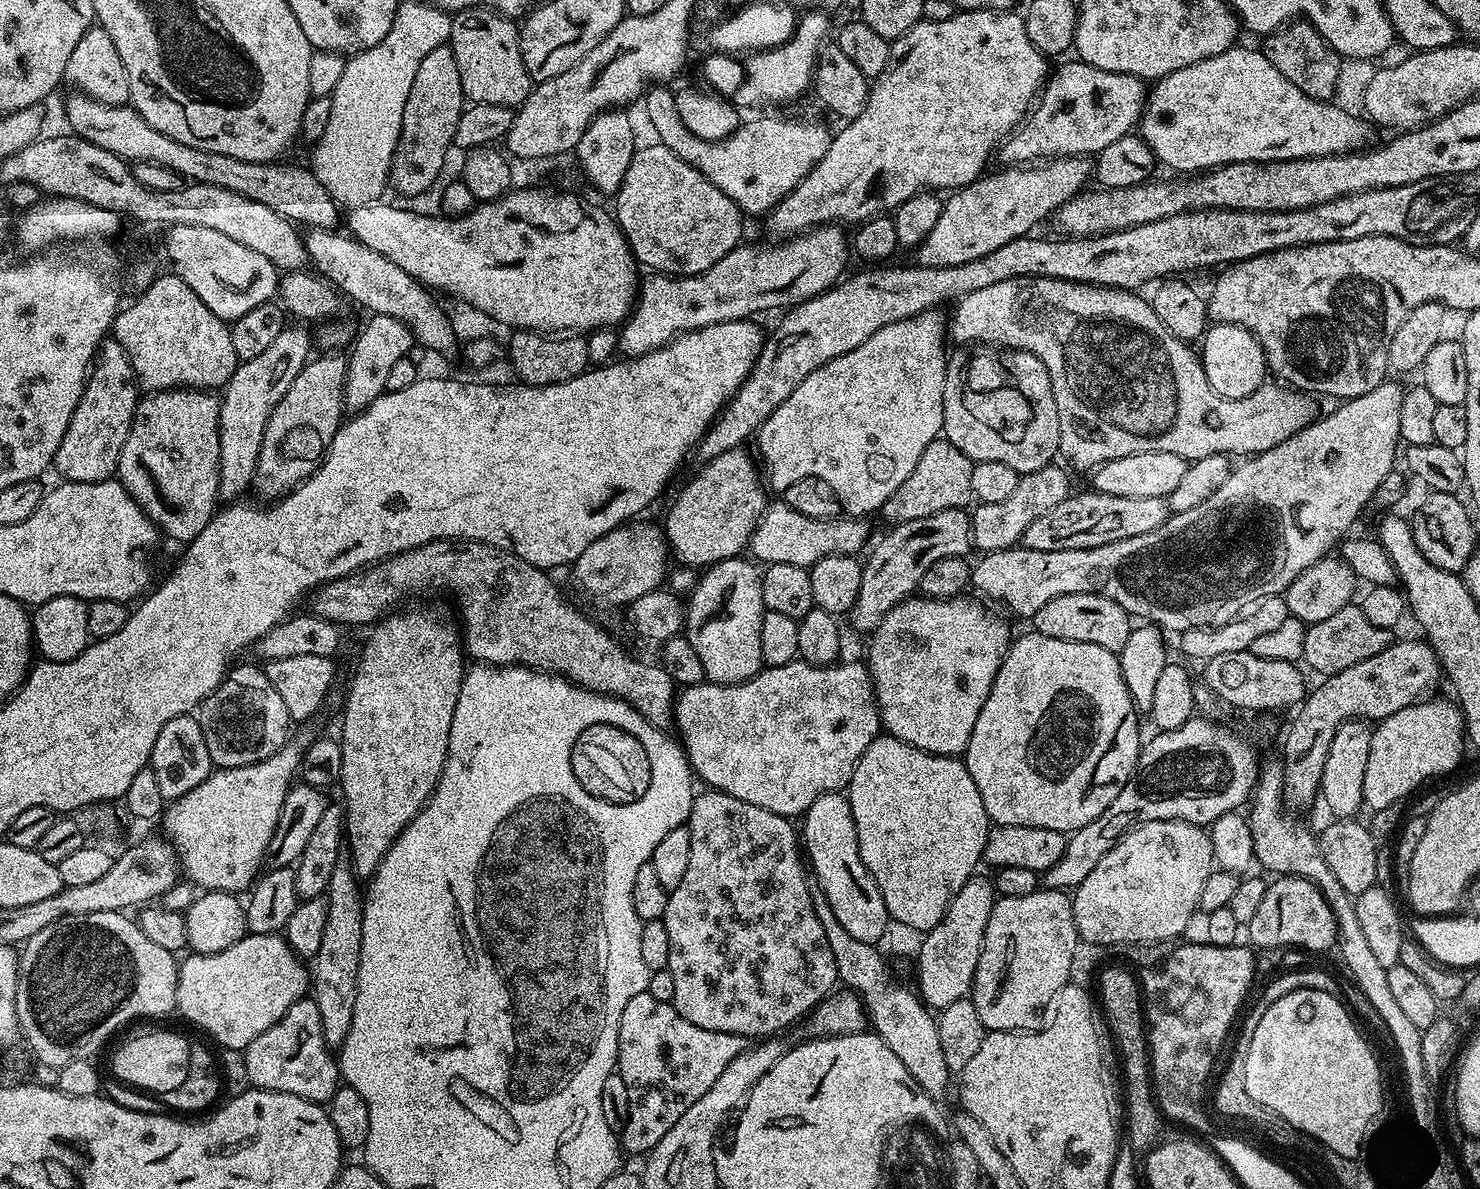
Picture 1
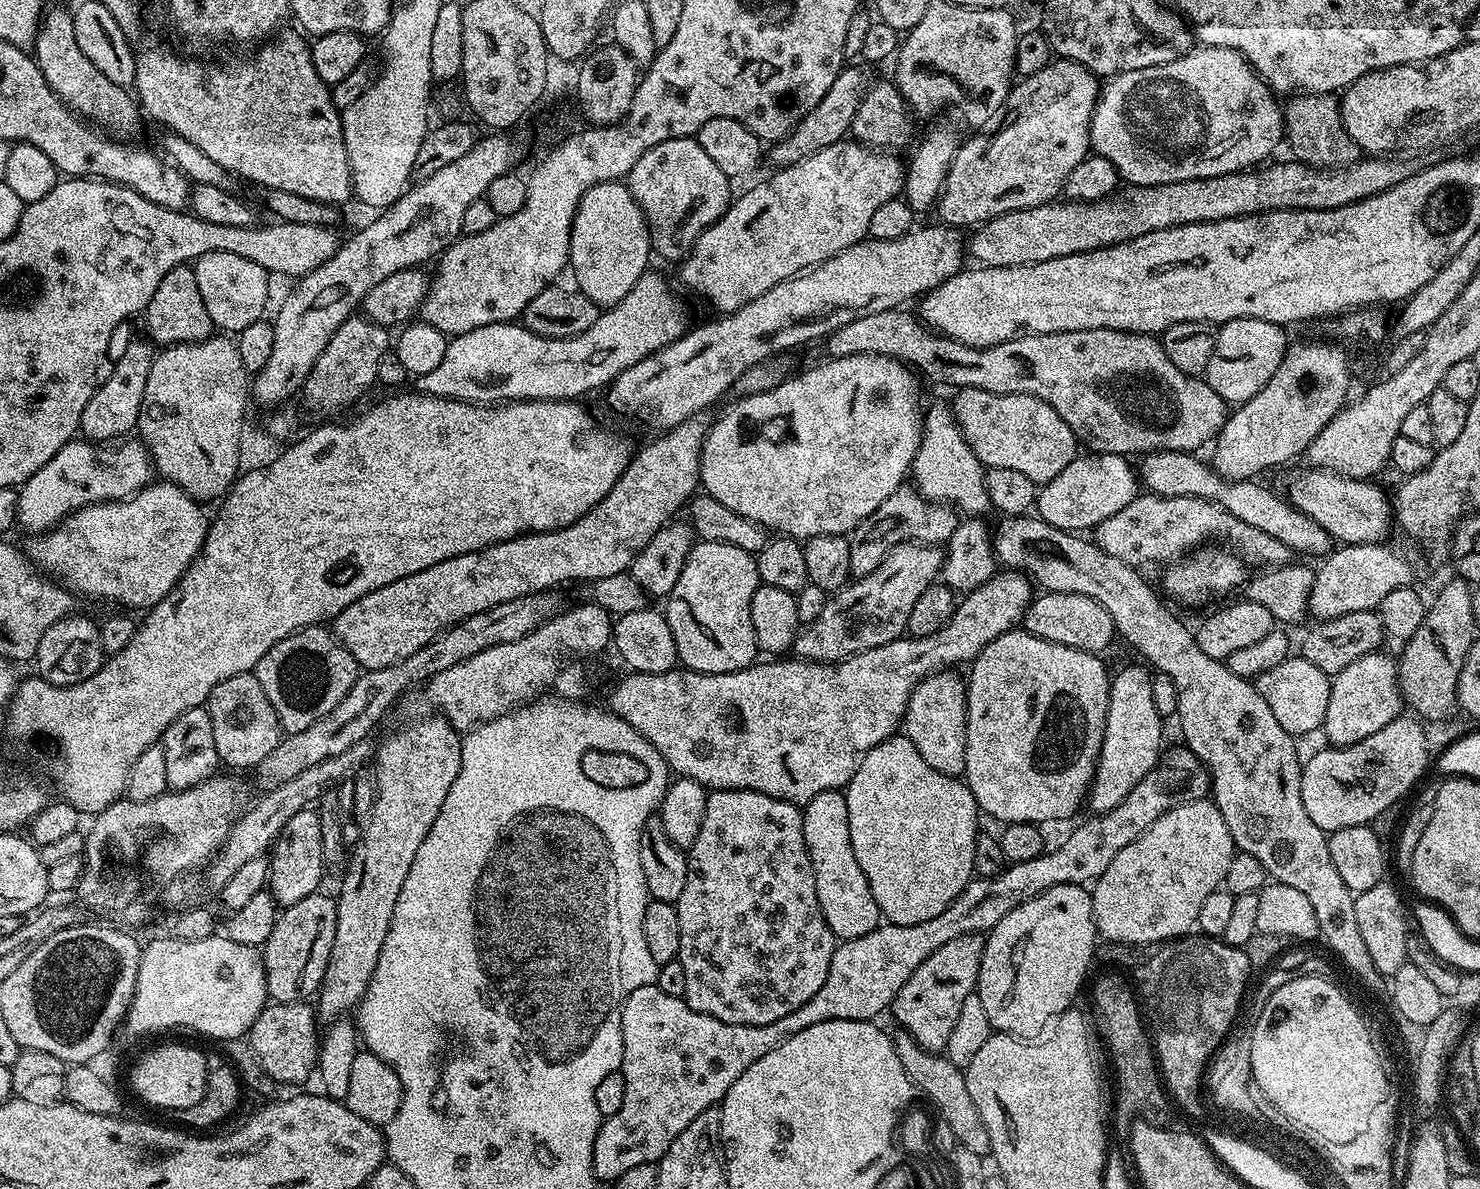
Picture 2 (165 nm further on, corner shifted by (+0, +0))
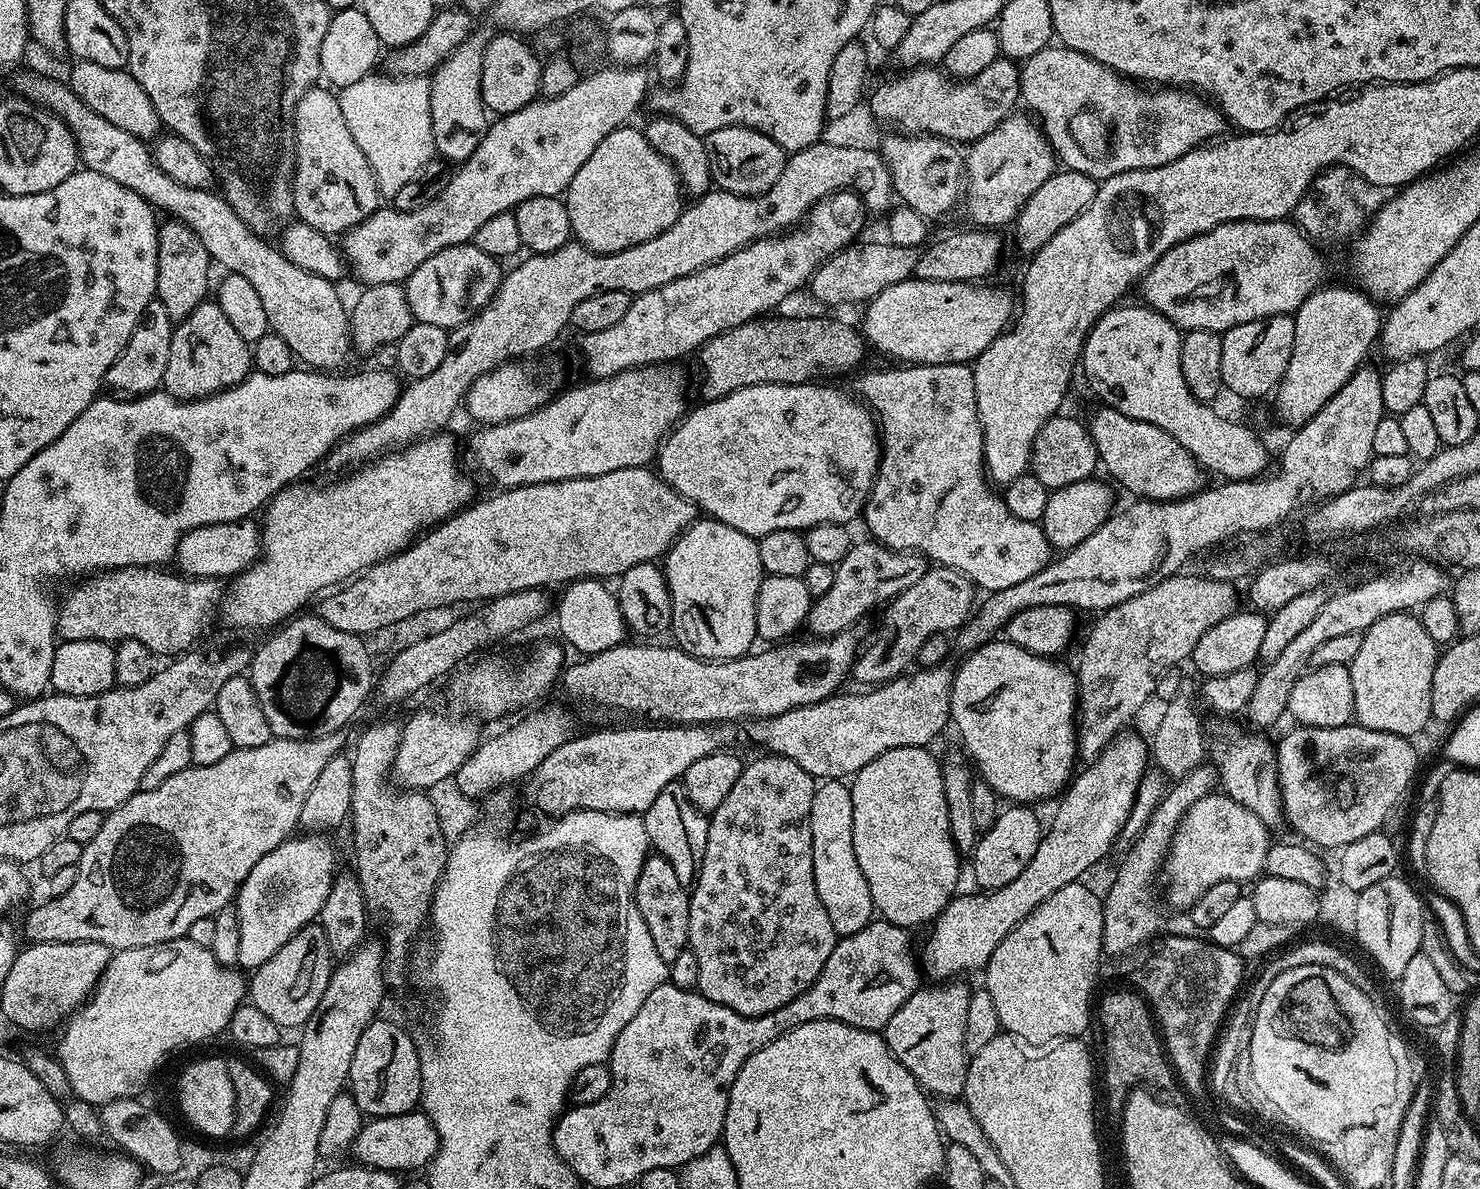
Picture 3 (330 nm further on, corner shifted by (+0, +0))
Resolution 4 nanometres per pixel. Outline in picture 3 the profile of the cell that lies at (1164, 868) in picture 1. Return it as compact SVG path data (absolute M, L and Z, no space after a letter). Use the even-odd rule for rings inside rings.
M1213 790L1198 798L1180 817L1162 861L1162 884L1168 887L1168 900L1176 908L1191 909L1192 903L1214 882L1252 882L1264 869L1270 828L1229 796Z

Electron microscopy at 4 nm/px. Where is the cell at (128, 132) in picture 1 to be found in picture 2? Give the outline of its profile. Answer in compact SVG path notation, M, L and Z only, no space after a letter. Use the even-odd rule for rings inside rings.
M51 7L41 19L41 26L36 34L32 54L46 78L47 85L69 109L81 120L95 126L99 131L120 142L128 142L140 132L142 109L128 88L118 86L94 67L94 62L86 58L79 49L74 35L71 11Z

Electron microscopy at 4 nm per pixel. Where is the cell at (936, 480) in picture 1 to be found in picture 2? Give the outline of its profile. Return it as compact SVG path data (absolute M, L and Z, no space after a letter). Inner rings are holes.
M901 486L870 514L868 519L853 528L848 545L850 546L850 570L852 576L859 578L878 570L885 554L900 544L915 542L918 544L947 545L958 523L957 509L927 500L915 487Z

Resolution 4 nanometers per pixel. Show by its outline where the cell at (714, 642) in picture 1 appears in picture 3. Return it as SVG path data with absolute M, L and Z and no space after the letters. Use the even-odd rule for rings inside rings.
M698 518L680 533L680 537L672 543L672 547L668 549L662 560L664 569L664 577L668 579L668 589L670 590L670 598L672 599L672 626L671 631L676 632L675 647L681 648L684 652L689 652L692 656L697 656L703 660L733 660L739 656L749 655L753 651L754 645L757 643L756 635L756 595L758 594L758 586L762 577L765 575L764 567L760 561L760 546L757 537L742 534L742 530L734 530L734 526L726 526L721 520L711 518Z

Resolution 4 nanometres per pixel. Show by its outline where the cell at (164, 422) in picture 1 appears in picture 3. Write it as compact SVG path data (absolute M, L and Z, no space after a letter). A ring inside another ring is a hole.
M205 302L173 327L162 388L177 398L212 396L215 392L243 382L253 368L249 341L234 330L230 318L226 318L219 304Z

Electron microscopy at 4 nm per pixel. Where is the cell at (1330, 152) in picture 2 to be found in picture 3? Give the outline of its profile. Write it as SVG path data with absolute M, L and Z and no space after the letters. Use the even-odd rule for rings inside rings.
M1325 168L1314 177L1306 195L1298 202L1294 223L1309 240L1321 245L1336 244L1339 240L1351 241L1385 199L1385 189L1366 182L1366 178L1351 172L1349 168Z

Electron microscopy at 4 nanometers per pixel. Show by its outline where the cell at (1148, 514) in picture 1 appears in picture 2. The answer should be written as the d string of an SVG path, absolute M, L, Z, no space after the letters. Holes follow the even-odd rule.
M1140 494L1130 502L1130 506L1118 510L1118 514L1110 514L1106 522L1094 529L1094 543L1102 551L1137 566L1145 566L1151 560L1179 560L1181 556L1187 556L1209 542L1223 542L1248 566L1279 566L1290 560L1289 549L1278 542L1278 538L1262 530L1254 530L1254 526L1246 526L1246 522L1234 518L1234 514L1210 500L1193 496Z

